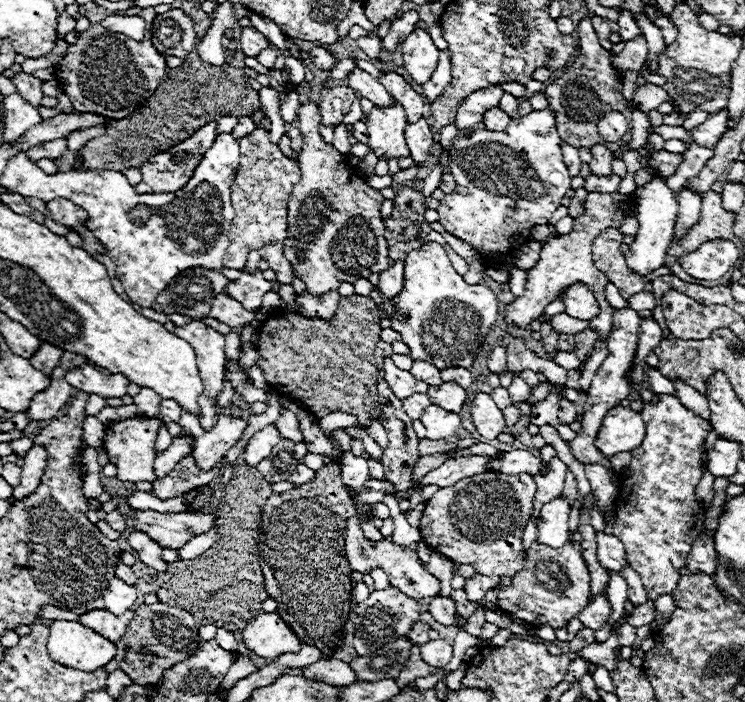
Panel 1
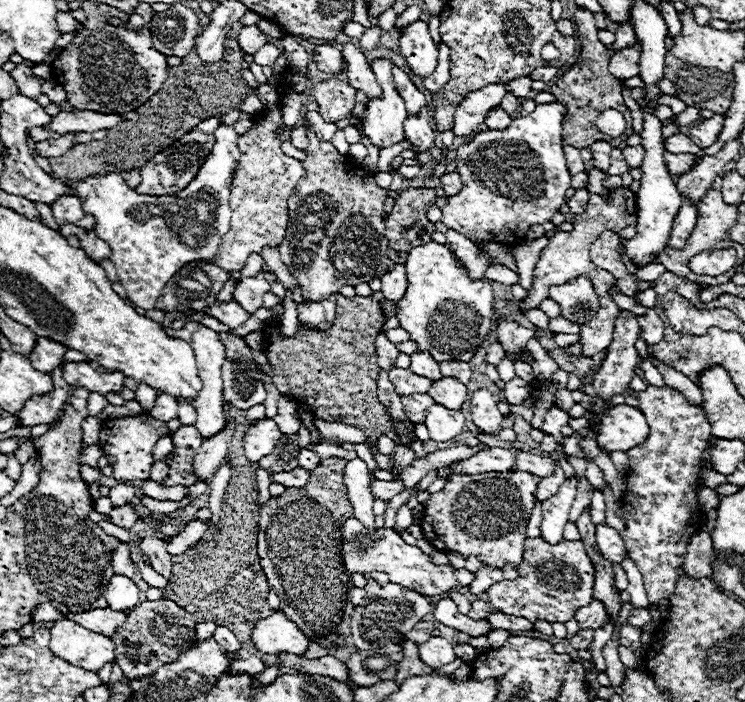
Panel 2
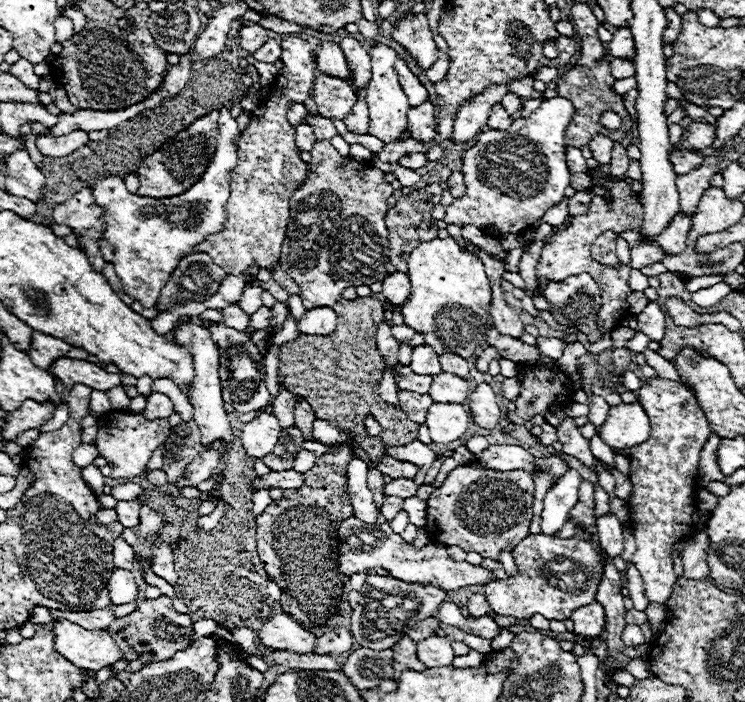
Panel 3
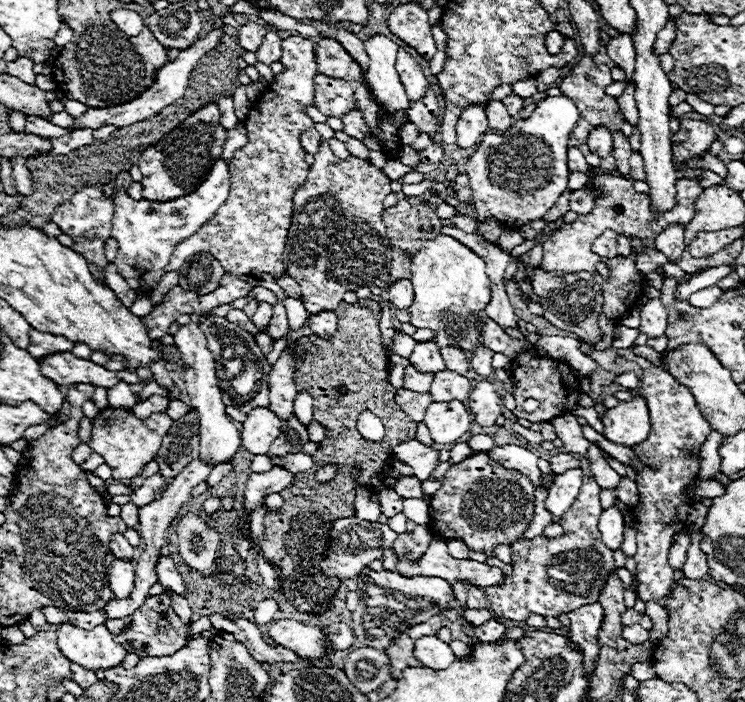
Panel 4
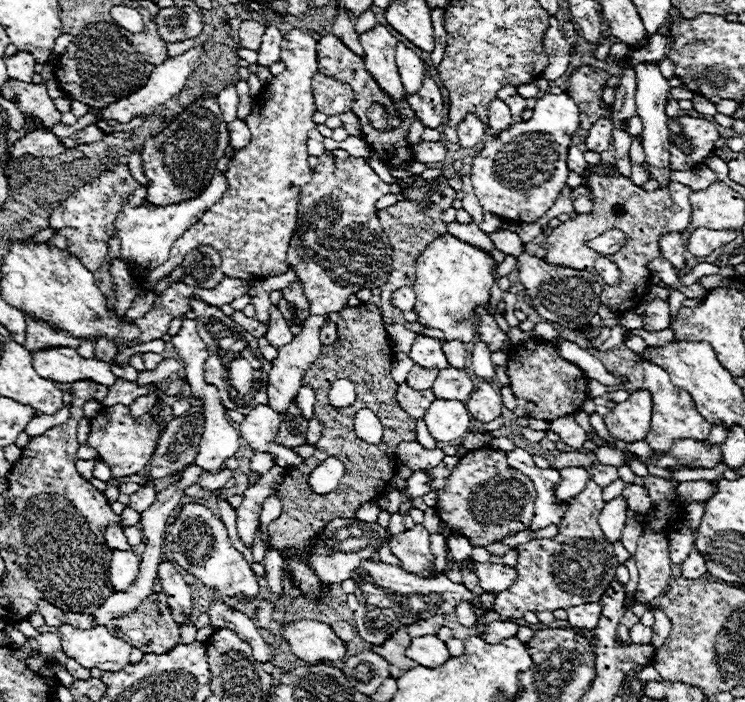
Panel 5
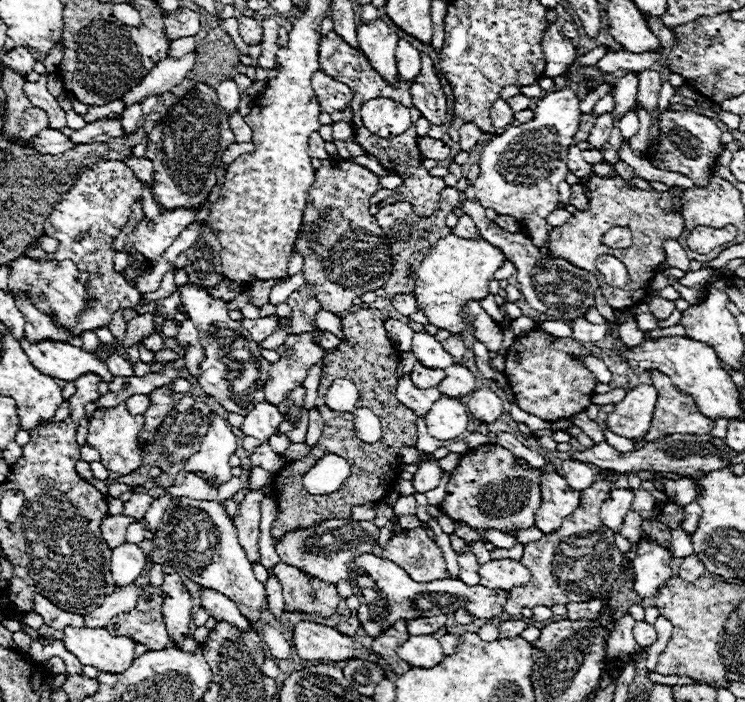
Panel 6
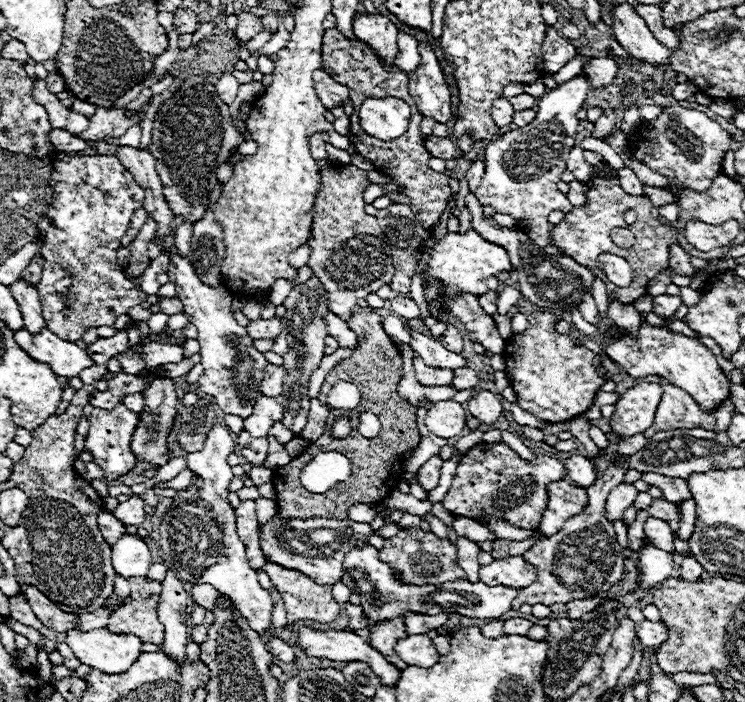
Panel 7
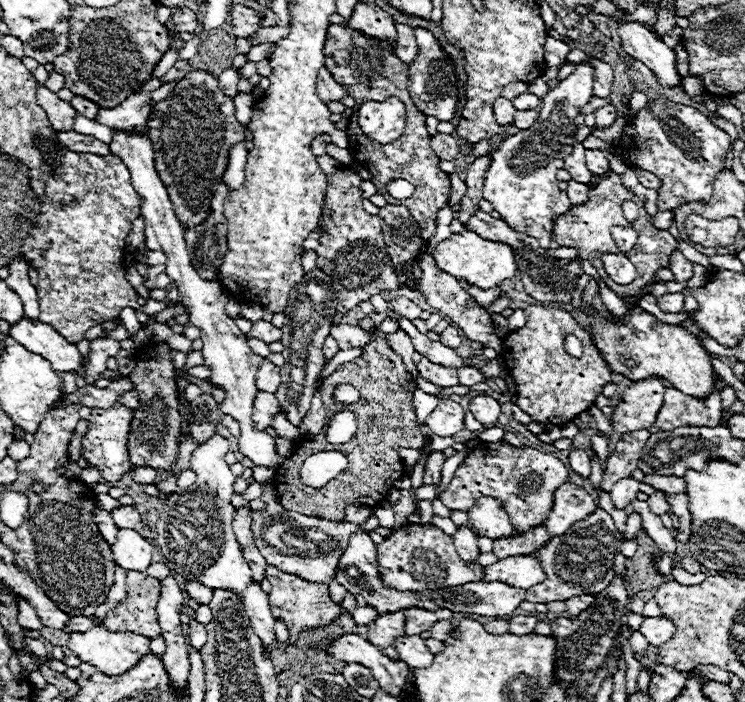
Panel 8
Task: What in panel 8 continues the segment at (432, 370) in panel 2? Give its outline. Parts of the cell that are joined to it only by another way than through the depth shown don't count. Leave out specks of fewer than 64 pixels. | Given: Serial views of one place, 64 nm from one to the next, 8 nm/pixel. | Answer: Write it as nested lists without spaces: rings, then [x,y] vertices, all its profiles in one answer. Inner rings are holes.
[[[400,318],[400,328],[412,338],[412,344],[414,344],[416,352],[426,356],[430,362],[438,362],[442,366],[462,368],[462,358],[452,348],[448,348],[442,342],[436,342],[436,340],[430,340],[428,336],[424,336],[422,332],[416,330],[416,326],[410,320]]]

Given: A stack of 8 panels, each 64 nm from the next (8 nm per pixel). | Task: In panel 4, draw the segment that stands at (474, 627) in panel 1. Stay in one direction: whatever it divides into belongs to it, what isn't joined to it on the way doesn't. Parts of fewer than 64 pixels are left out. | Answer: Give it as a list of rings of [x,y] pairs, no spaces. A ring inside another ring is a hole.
[[[466,582],[464,586],[468,590],[468,608],[488,608],[488,600],[486,600],[484,590],[480,590],[472,582]]]

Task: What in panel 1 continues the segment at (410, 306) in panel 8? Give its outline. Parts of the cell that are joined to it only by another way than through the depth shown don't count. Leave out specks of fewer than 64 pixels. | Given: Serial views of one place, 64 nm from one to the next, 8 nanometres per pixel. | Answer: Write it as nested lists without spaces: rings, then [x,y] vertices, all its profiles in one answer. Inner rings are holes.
[[[394,262],[394,266],[390,266],[390,270],[384,270],[380,274],[380,284],[378,290],[386,296],[386,298],[394,298],[400,294],[404,284],[404,262]]]

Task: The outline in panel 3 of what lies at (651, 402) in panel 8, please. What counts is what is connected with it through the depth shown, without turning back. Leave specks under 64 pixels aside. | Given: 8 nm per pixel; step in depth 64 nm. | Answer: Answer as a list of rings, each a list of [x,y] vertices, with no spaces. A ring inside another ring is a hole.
[[[638,400],[632,404],[622,402],[622,404],[610,408],[608,418],[602,424],[598,436],[610,448],[628,450],[628,448],[648,440],[650,420],[648,420],[648,416],[646,416],[646,412]]]

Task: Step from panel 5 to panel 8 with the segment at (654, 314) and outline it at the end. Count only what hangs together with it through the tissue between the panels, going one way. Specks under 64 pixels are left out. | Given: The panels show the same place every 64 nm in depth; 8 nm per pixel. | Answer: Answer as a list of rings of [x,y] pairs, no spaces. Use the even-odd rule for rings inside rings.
[[[674,292],[674,294],[664,294],[658,298],[658,306],[662,308],[662,312],[666,314],[676,314],[684,310],[684,294],[682,292]]]

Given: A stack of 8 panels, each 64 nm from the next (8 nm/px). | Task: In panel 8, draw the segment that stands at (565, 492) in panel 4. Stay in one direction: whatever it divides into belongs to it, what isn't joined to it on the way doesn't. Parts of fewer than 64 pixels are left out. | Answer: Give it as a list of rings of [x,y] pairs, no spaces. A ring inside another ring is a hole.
[[[574,448],[574,450],[570,450],[568,460],[570,460],[570,462],[568,462],[568,466],[570,466],[574,472],[582,474],[584,478],[588,478],[588,476],[590,476],[590,464],[592,464],[592,460],[590,460],[590,450]]]

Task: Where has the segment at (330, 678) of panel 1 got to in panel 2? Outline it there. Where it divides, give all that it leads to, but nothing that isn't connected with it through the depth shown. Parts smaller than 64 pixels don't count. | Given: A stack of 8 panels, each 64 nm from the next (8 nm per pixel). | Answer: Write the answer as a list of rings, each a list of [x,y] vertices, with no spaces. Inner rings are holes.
[[[280,652],[278,654],[278,662],[282,666],[296,668],[298,672],[304,672],[304,674],[322,674],[322,676],[332,676],[332,678],[348,682],[348,670],[346,670],[346,666],[340,660],[336,660],[334,656],[322,656],[322,658],[308,660],[304,656]]]

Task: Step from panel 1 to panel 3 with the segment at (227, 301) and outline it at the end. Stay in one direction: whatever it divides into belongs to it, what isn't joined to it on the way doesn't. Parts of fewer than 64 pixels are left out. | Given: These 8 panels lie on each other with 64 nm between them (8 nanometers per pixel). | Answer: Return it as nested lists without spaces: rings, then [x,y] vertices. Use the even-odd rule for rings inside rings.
[[[232,304],[232,306],[224,308],[222,322],[226,322],[226,326],[234,326],[236,330],[246,330],[248,322],[250,322],[250,316],[244,310],[240,310],[236,304]]]

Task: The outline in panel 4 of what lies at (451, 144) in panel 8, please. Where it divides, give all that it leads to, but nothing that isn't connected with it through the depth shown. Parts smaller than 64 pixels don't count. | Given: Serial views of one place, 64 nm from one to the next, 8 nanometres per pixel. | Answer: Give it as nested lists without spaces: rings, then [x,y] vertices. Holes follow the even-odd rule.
[[[430,144],[424,150],[418,152],[420,162],[428,162],[428,164],[438,164],[444,158],[444,150],[440,144]]]

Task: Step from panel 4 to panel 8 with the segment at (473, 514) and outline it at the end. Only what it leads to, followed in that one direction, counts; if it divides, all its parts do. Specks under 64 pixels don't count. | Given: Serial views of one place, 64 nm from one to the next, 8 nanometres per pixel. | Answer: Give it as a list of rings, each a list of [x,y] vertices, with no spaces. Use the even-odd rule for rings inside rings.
[[[504,440],[502,442],[492,442],[492,444],[482,442],[458,466],[458,470],[454,472],[452,482],[440,494],[440,500],[450,510],[468,512],[468,508],[480,496],[502,498],[502,502],[506,506],[506,512],[510,516],[510,524],[516,530],[526,532],[534,526],[544,524],[544,520],[548,518],[548,512],[554,506],[556,488],[566,484],[568,476],[570,476],[570,470],[566,468],[566,464],[562,464],[562,460],[558,460],[550,454],[542,454],[536,448],[528,448],[528,446],[516,448],[516,446],[512,446]]]

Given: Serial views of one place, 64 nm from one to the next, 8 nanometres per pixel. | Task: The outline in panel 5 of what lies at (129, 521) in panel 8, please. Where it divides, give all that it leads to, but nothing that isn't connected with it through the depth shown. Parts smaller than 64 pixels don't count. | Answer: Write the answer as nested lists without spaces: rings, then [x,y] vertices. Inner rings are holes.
[[[150,482],[150,484],[146,484],[144,488],[140,488],[136,494],[130,496],[130,504],[128,504],[128,506],[130,506],[132,510],[136,510],[138,514],[142,514],[154,500],[156,500],[154,482]]]

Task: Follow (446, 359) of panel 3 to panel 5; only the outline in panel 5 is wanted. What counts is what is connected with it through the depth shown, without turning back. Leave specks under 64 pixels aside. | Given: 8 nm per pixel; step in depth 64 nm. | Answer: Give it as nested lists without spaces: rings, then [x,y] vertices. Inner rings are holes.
[[[448,340],[448,342],[442,342],[442,348],[446,350],[450,366],[464,368],[464,364],[466,364],[466,348],[464,348],[464,344],[460,344],[456,340]]]

